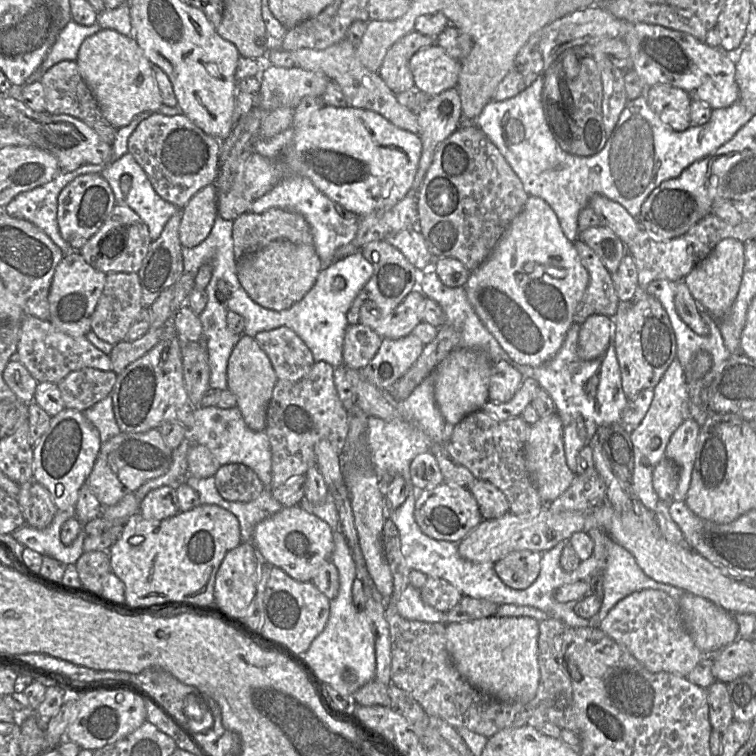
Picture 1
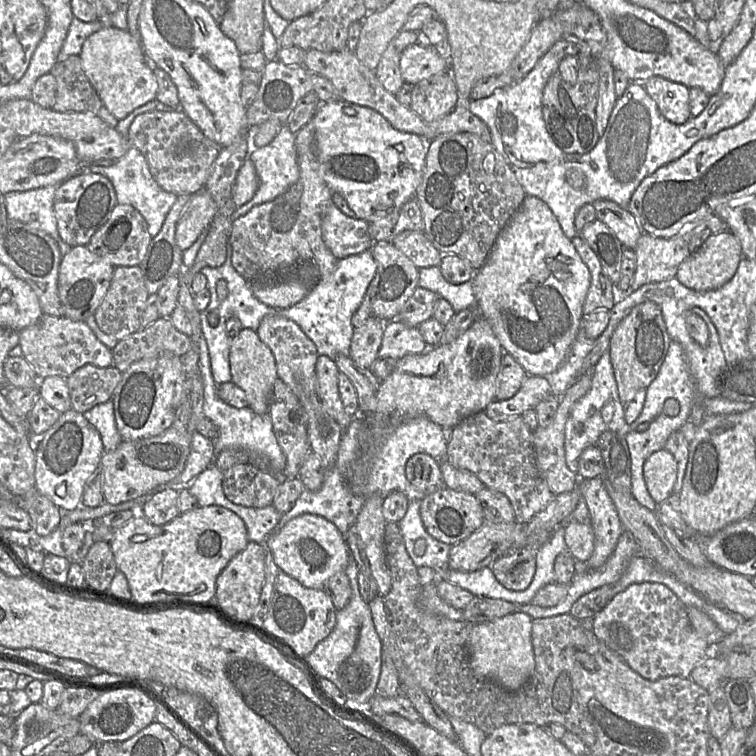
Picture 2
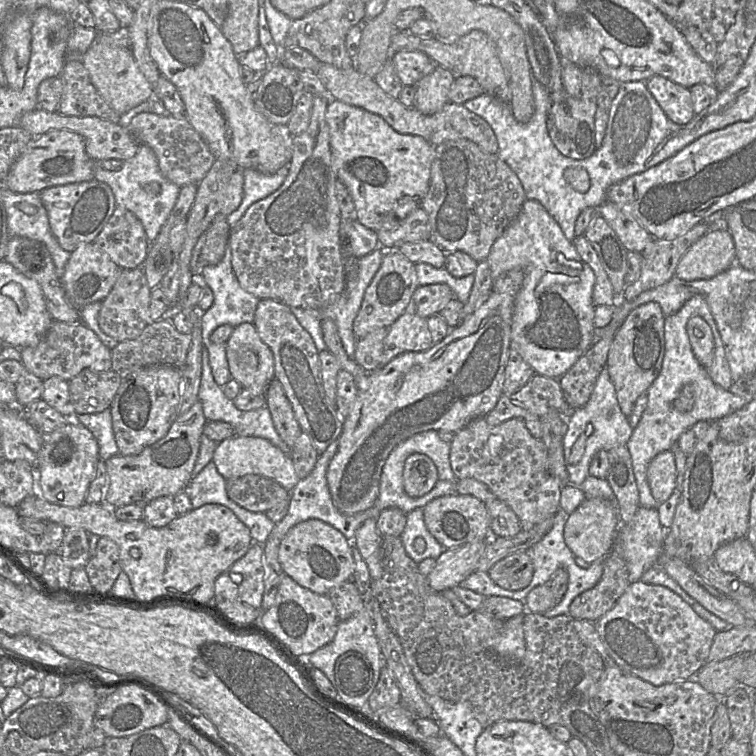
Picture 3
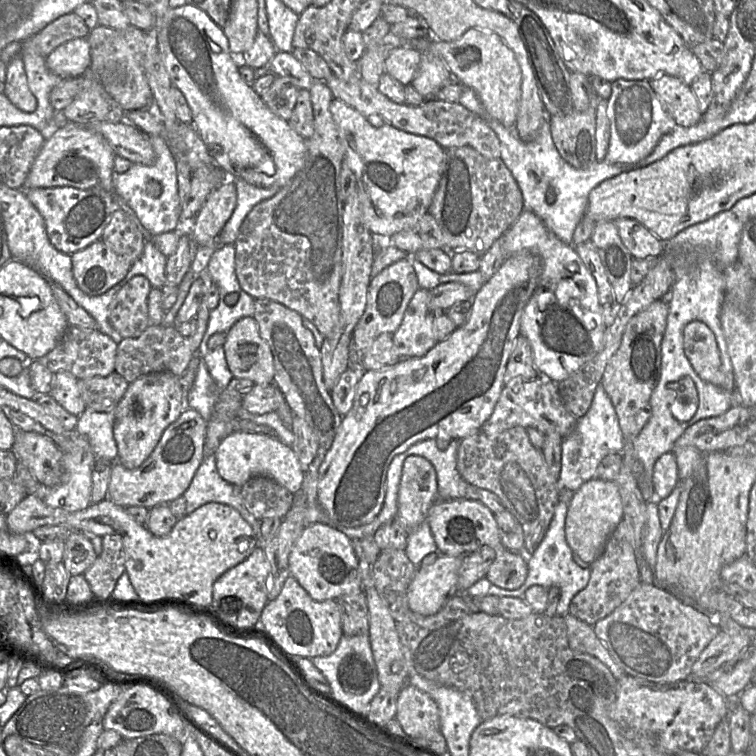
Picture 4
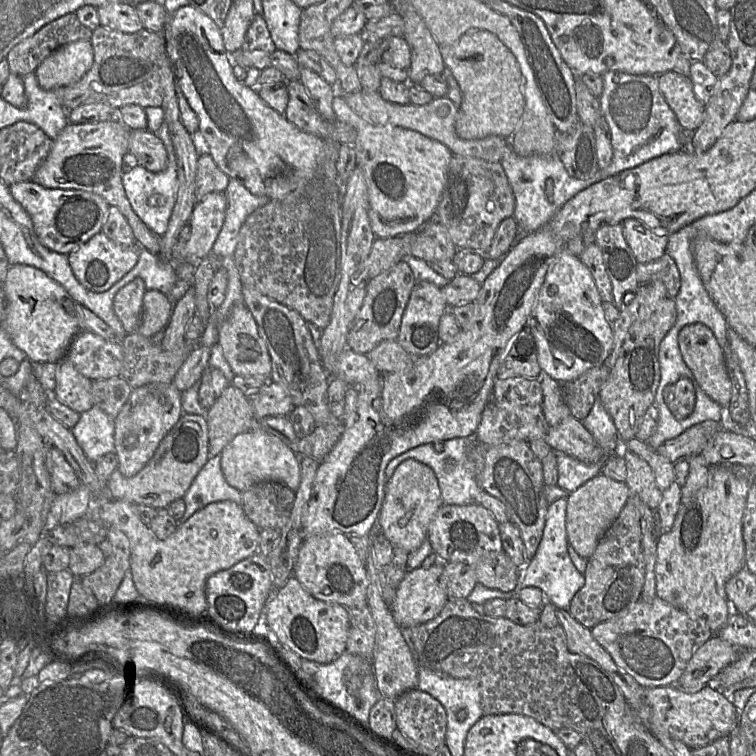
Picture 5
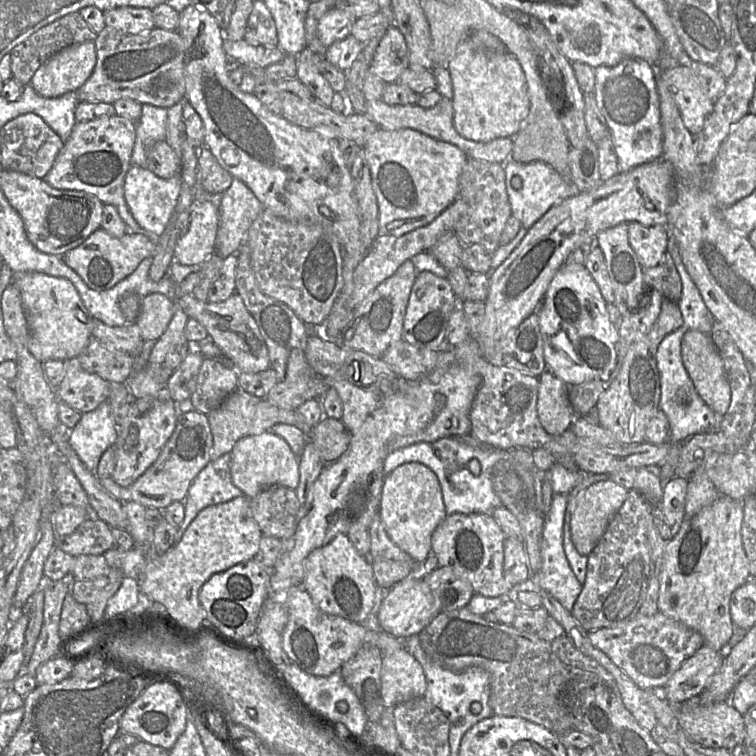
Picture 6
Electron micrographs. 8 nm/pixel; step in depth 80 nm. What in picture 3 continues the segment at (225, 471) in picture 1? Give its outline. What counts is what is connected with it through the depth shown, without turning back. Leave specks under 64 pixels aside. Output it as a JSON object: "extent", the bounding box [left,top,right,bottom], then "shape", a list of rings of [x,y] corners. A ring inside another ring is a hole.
{"extent":[226,474,291,513],"shape":[[[256,474],[226,480],[226,492],[233,502],[252,512],[266,513],[287,499],[290,504],[291,491],[270,478]]]}

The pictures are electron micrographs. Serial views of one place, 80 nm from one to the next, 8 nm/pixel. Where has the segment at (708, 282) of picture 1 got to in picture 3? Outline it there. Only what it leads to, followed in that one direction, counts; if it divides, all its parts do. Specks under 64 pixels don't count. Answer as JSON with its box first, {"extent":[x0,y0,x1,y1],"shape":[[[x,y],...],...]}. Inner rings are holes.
{"extent":[675,227,736,281],"shape":[[[715,227],[686,251],[675,276],[686,281],[711,279],[735,264],[736,249],[730,232],[725,227]]]}

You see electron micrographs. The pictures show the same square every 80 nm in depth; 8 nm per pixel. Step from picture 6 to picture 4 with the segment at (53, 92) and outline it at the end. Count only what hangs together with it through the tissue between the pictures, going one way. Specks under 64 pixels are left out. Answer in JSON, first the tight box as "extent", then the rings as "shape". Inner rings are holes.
{"extent":[46,38,90,79],"shape":[[[86,38],[65,42],[46,57],[47,67],[62,79],[81,76],[90,70],[90,64],[90,45]]]}

